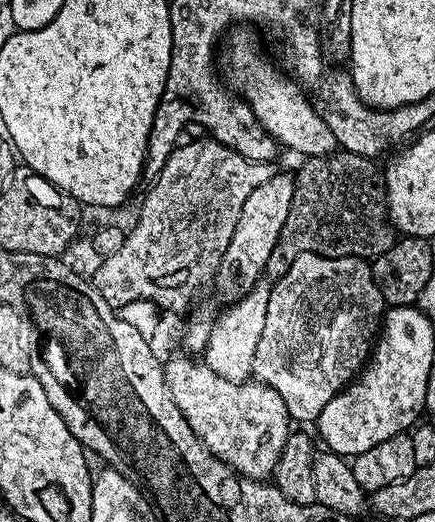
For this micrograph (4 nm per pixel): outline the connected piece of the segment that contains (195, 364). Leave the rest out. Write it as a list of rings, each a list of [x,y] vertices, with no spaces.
[[[184,356],[166,362],[163,375],[173,403],[177,403],[191,430],[212,455],[242,477],[251,477],[254,481],[270,478],[293,432],[293,422],[281,395],[262,383],[251,385],[221,379],[221,375],[202,360]]]

